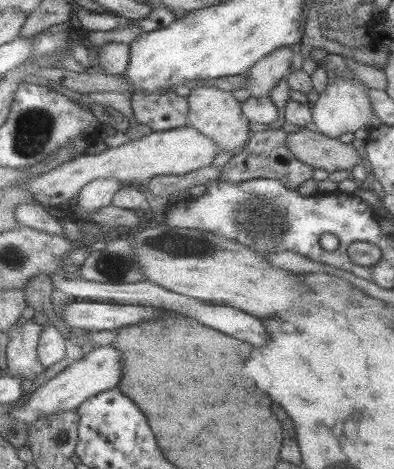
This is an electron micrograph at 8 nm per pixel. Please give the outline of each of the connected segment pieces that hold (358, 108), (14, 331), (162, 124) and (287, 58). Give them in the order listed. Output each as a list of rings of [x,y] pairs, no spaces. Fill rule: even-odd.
[[[336,76],[332,84],[327,84],[325,90],[318,94],[315,104],[310,110],[312,114],[312,128],[327,138],[337,138],[345,132],[355,132],[359,128],[369,131],[372,128],[371,120],[375,112],[369,105],[369,99],[364,91],[367,87],[358,81],[356,76],[349,79]]]
[[[31,319],[20,327],[11,327],[8,332],[10,339],[7,344],[7,374],[31,381],[45,374],[46,366],[43,366],[39,358],[38,346],[41,333],[47,325],[51,325],[49,320],[47,323],[37,324]]]
[[[173,90],[163,92],[131,93],[129,104],[137,123],[153,131],[176,129],[186,125],[189,112],[185,97],[177,96]]]
[[[281,46],[277,50],[263,56],[245,74],[246,86],[250,97],[268,96],[269,91],[287,76],[293,52],[296,48]]]

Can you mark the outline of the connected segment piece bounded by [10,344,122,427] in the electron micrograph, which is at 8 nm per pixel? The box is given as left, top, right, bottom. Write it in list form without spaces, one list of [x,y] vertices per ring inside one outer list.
[[[110,344],[91,348],[81,359],[72,361],[58,375],[37,387],[26,403],[11,411],[10,416],[33,427],[43,416],[63,417],[63,412],[73,411],[87,398],[95,396],[102,390],[116,387],[122,370],[119,364],[120,356],[115,352],[116,350]]]

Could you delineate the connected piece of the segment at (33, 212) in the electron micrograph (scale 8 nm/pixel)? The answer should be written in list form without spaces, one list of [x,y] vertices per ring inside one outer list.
[[[39,202],[19,204],[16,208],[16,216],[20,226],[30,226],[51,234],[66,236],[59,217],[53,216],[51,211],[47,212]]]

